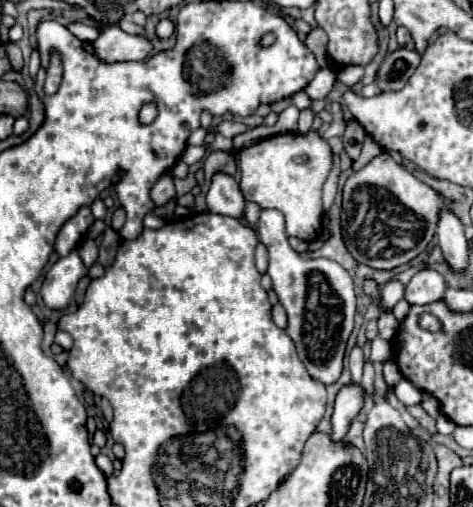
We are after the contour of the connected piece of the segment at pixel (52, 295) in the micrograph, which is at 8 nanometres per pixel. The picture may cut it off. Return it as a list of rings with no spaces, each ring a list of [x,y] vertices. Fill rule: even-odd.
[[[73,249],[69,255],[55,261],[47,271],[47,279],[43,279],[43,285],[41,285],[43,303],[49,309],[57,309],[57,311],[67,309],[75,293],[77,281],[83,275],[87,275],[87,267],[83,265],[79,253]]]

